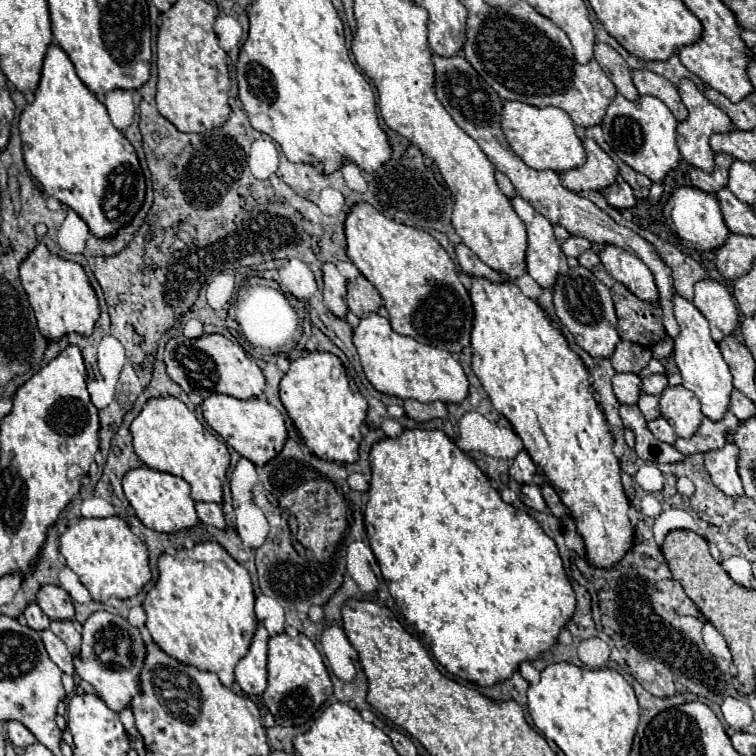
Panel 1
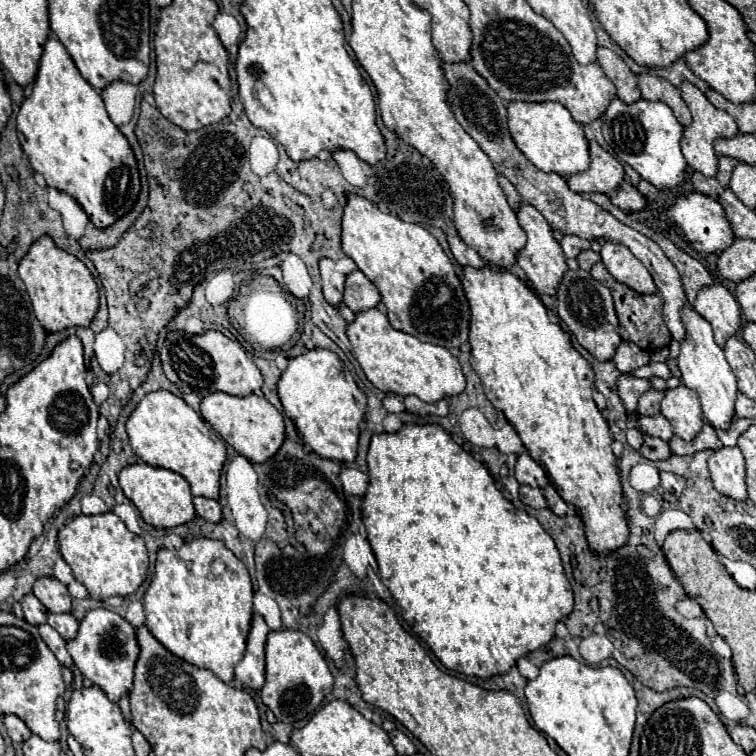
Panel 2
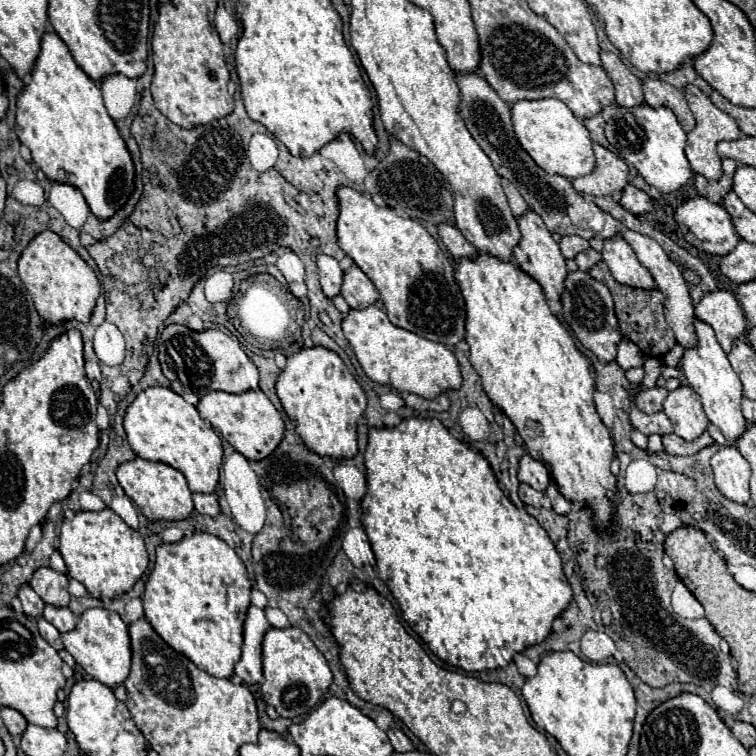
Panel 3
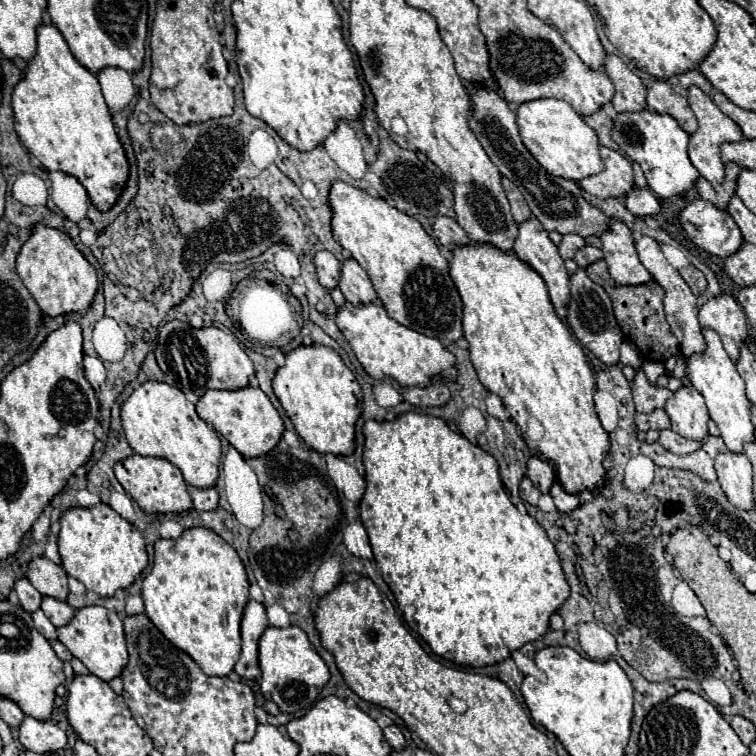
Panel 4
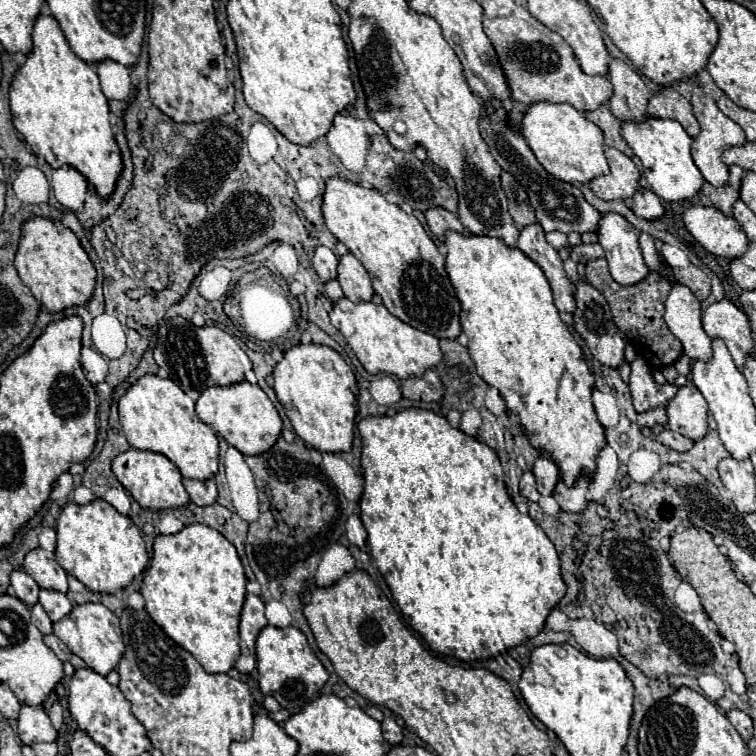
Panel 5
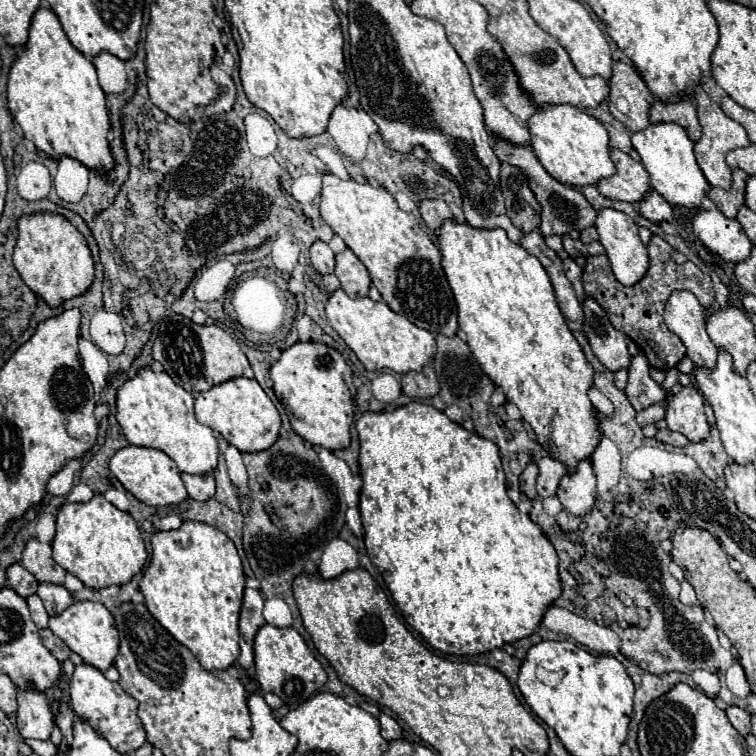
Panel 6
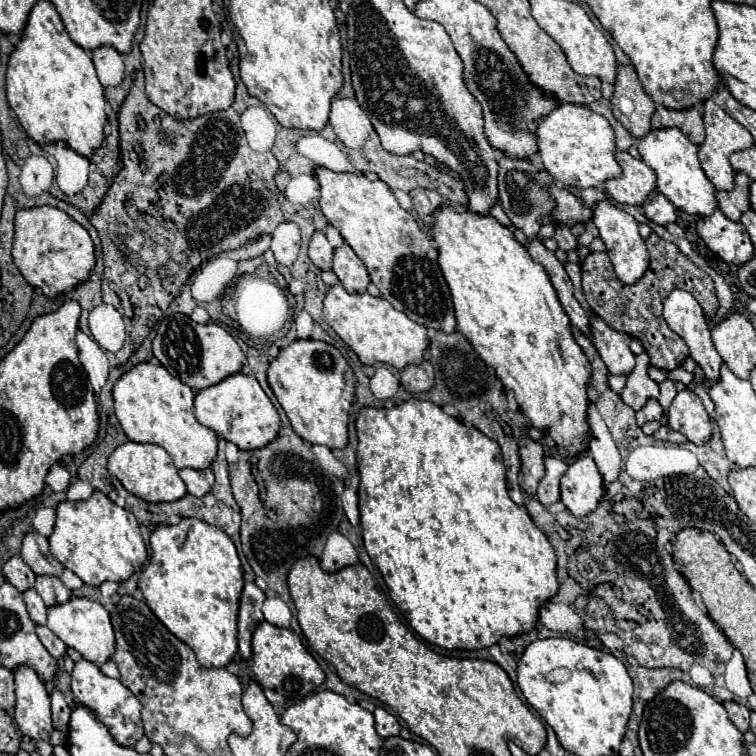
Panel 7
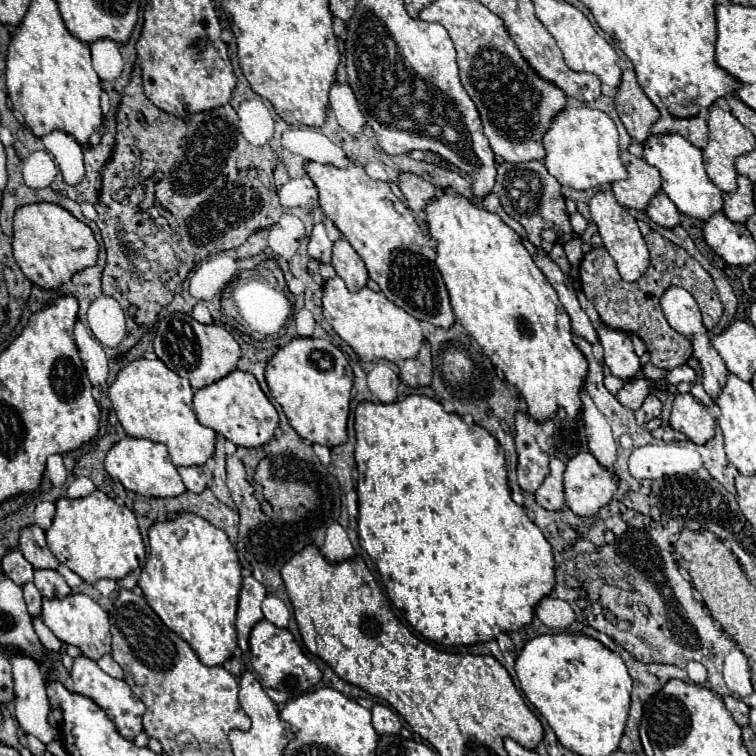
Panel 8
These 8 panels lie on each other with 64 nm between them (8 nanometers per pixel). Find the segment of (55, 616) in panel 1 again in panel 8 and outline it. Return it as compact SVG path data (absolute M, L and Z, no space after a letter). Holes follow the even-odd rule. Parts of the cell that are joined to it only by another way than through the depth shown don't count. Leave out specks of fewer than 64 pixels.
M30 526L20 532L20 552L34 566L34 570L56 570L58 560L46 546L44 530Z

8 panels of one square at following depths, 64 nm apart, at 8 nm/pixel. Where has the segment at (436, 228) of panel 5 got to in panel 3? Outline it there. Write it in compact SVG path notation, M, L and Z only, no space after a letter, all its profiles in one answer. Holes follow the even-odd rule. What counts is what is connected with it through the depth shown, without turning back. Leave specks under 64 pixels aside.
M440 224L438 226L438 234L442 238L442 242L446 244L448 252L456 258L456 260L476 260L476 248L472 244L468 244L468 240L464 240L464 236L460 234L460 230L452 224Z

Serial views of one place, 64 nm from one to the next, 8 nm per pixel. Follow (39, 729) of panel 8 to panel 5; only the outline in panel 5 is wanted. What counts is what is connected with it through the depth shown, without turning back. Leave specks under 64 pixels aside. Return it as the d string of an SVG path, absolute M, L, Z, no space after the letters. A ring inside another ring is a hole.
M22 706L22 710L20 710L18 736L20 736L22 744L26 744L26 746L58 740L58 732L54 730L46 710L44 708L28 708L28 706Z

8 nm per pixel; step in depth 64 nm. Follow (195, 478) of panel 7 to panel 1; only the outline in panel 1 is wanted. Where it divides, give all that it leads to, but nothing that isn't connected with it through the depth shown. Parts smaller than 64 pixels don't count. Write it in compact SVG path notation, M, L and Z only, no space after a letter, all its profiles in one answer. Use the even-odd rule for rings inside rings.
M198 502L196 504L196 512L198 512L198 516L200 516L200 520L204 524L216 526L220 530L226 528L226 520L224 520L222 506L220 504L214 504L214 502Z

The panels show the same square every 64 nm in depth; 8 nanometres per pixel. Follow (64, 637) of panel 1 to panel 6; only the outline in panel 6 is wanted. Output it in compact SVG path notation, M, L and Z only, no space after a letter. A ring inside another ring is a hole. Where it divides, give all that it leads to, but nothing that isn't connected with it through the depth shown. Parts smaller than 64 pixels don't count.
M40 584L38 596L44 602L44 608L50 616L58 616L72 604L70 592L64 586L56 586L56 584Z

